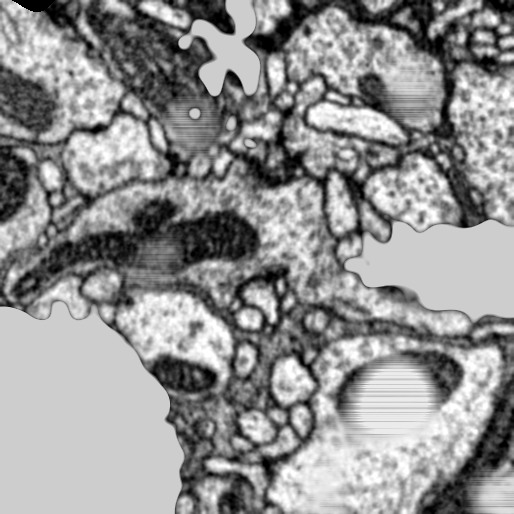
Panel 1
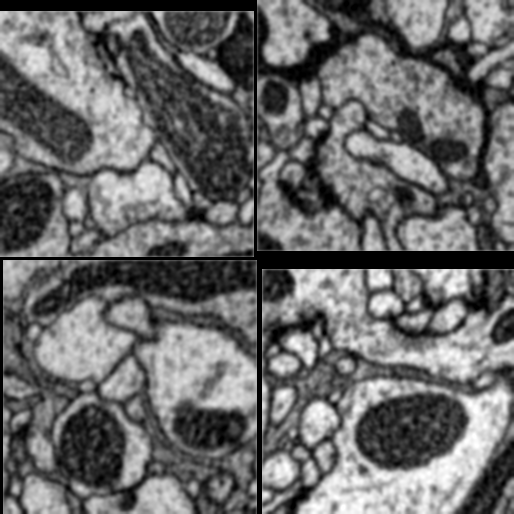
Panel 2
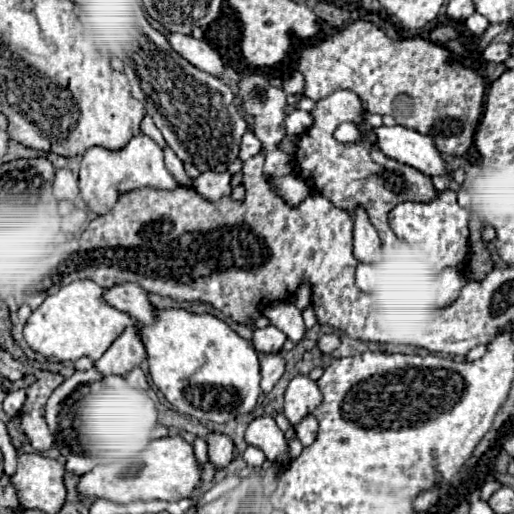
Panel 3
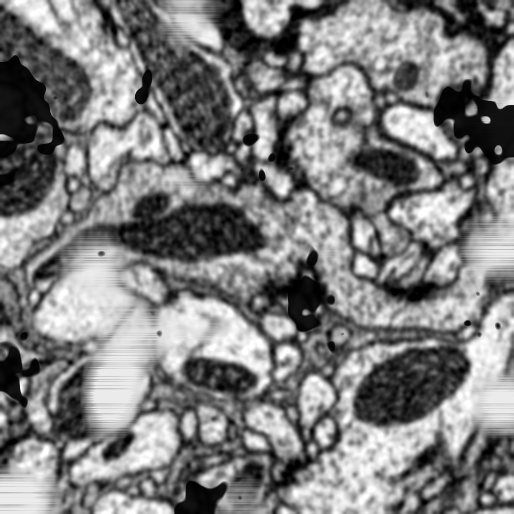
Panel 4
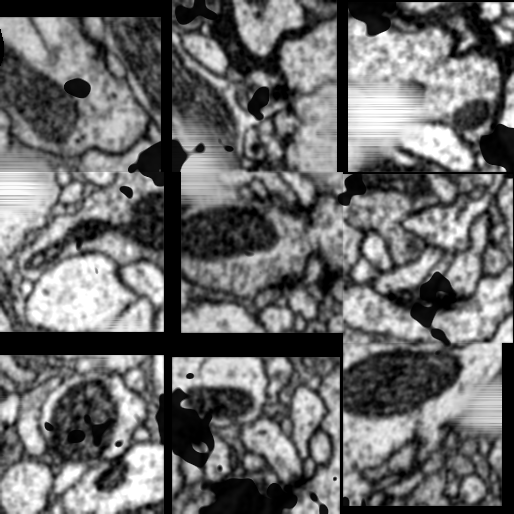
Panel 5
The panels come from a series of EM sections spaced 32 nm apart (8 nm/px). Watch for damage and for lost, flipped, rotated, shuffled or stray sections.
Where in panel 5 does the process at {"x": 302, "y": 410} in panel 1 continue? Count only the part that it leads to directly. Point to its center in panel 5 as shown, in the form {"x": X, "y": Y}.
{"x": 321, "y": 450}

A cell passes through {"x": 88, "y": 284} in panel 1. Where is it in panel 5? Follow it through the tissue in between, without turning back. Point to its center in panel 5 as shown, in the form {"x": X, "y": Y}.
{"x": 145, "y": 278}

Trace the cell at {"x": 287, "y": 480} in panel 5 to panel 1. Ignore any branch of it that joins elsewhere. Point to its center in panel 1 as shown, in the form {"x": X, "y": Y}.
{"x": 256, "y": 426}

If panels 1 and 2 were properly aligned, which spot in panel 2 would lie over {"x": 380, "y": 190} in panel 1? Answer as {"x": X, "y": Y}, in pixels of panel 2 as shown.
{"x": 410, "y": 233}

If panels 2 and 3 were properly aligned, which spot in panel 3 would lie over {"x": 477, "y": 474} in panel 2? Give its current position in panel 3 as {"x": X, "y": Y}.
{"x": 481, "y": 433}

